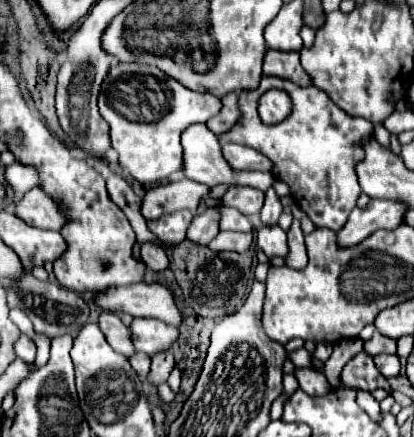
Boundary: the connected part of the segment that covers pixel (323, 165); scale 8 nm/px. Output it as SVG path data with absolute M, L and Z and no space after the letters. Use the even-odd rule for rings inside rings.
M263 75L255 91L243 91L239 95L239 111L239 123L221 135L219 141L225 139L229 143L249 145L267 155L273 163L271 175L289 187L299 209L305 211L317 227L339 231L361 193L355 179L355 163L363 159L363 147L359 147L359 143L363 143L367 135L375 135L373 123L363 117L347 115L319 87L299 87L287 79L269 75ZM269 87L285 89L293 99L291 115L279 125L265 125L257 115L257 101Z

